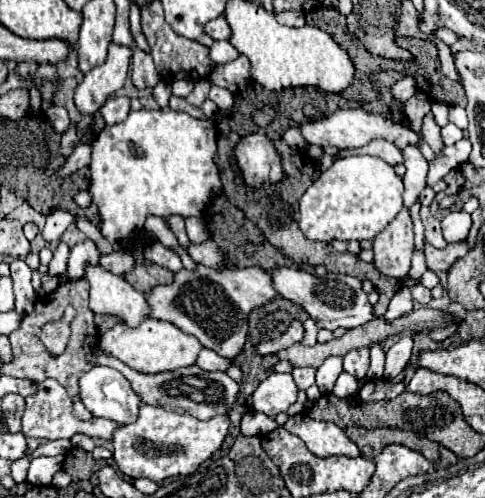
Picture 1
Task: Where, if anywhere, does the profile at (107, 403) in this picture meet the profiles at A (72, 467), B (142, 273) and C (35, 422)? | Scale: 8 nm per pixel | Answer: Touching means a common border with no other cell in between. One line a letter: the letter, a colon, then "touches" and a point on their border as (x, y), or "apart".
A: apart
B: apart
C: touches (107, 419)

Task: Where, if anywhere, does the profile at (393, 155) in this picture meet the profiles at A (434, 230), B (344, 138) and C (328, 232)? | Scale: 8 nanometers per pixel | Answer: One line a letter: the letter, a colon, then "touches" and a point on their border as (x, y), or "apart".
A: apart
B: touches (374, 139)
C: touches (369, 155)

